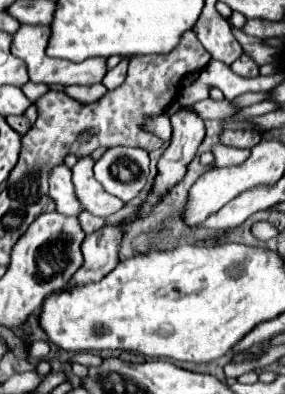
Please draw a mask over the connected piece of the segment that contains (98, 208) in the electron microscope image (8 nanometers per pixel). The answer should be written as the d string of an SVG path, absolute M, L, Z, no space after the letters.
M88 156L88 158L80 158L78 164L72 168L72 180L76 186L76 194L78 194L80 202L84 202L84 206L90 214L108 218L114 212L118 212L120 208L124 208L124 202L118 200L116 196L108 194L96 182L92 166L94 166L94 160Z

